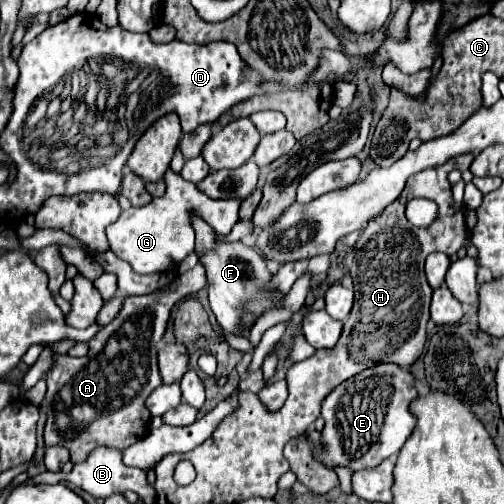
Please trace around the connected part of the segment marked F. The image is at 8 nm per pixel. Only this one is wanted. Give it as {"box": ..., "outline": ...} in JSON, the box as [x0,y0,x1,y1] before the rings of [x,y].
{"box":[192,213,282,337],"outline":[[[192,213],[192,227],[194,227],[196,239],[198,239],[194,253],[198,255],[200,263],[206,269],[208,299],[210,299],[210,307],[216,315],[216,321],[224,331],[246,337],[250,333],[250,329],[236,329],[236,323],[240,323],[240,315],[244,311],[250,311],[256,317],[260,317],[264,311],[268,311],[270,307],[274,307],[282,301],[282,297],[276,301],[270,301],[270,297],[262,291],[262,287],[270,281],[272,273],[266,269],[264,257],[258,251],[254,251],[252,247],[246,247],[244,243],[216,241],[216,233],[212,231],[212,227],[208,227],[208,223],[194,213]]]}

